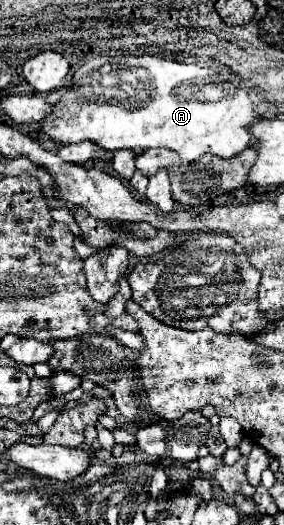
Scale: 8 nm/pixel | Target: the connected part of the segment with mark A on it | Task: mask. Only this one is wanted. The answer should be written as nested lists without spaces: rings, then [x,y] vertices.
[[[89,59],[85,61],[75,73],[73,73],[73,87],[61,97],[61,101],[53,107],[51,115],[45,117],[43,121],[43,131],[59,141],[59,143],[79,143],[83,139],[89,139],[89,141],[95,141],[99,147],[103,149],[111,149],[111,151],[117,151],[117,149],[133,149],[133,151],[145,151],[145,149],[151,149],[151,147],[167,147],[167,149],[173,149],[177,151],[183,161],[195,161],[199,159],[201,155],[205,153],[213,153],[213,155],[219,155],[219,157],[233,157],[237,153],[241,153],[243,149],[247,149],[251,143],[255,143],[255,137],[251,137],[251,131],[249,127],[255,123],[255,119],[259,119],[259,105],[257,105],[257,97],[253,91],[247,91],[243,87],[235,87],[231,85],[231,81],[225,81],[223,75],[213,69],[213,67],[207,67],[207,69],[197,69],[197,63],[181,63],[181,61],[171,61],[171,63],[151,63],[151,59]]]

